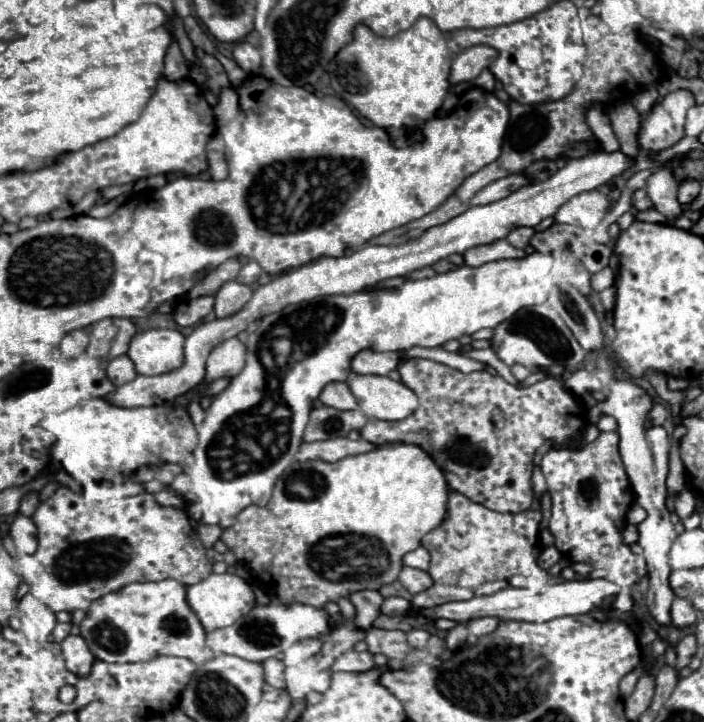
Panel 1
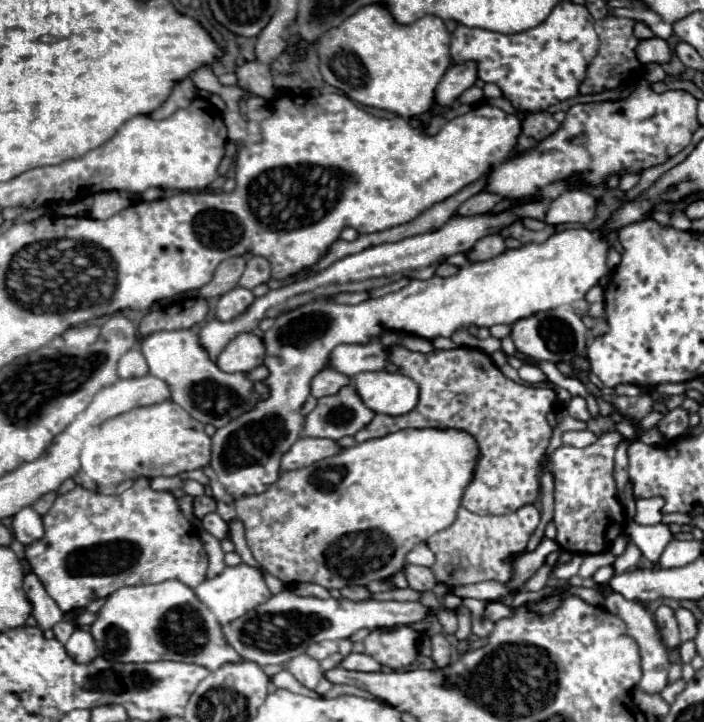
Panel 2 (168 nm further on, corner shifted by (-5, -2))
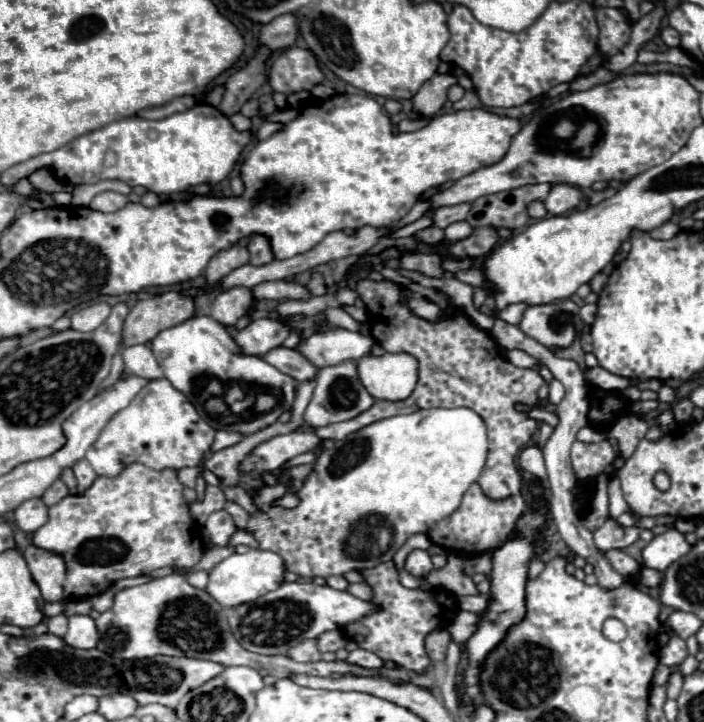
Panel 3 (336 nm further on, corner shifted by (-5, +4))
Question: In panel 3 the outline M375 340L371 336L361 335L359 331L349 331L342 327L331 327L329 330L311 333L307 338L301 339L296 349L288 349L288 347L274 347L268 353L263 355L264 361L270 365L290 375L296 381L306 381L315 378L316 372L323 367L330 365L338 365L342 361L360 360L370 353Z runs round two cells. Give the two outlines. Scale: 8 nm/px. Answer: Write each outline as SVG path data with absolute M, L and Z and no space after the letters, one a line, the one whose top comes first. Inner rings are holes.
M329 326L329 330L314 332L301 339L296 351L320 370L342 361L360 360L370 353L374 342L371 336L361 335L359 331Z
M283 345L270 349L268 353L263 355L263 358L266 363L270 363L282 373L290 375L299 382L315 378L316 372L319 371L296 349L288 349Z

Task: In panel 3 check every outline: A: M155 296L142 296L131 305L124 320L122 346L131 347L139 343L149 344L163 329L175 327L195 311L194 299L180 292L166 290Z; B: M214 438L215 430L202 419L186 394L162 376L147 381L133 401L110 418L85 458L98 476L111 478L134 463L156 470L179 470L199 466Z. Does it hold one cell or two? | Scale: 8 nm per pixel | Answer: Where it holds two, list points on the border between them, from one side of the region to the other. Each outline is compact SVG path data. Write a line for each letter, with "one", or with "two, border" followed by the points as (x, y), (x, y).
A: one
B: one

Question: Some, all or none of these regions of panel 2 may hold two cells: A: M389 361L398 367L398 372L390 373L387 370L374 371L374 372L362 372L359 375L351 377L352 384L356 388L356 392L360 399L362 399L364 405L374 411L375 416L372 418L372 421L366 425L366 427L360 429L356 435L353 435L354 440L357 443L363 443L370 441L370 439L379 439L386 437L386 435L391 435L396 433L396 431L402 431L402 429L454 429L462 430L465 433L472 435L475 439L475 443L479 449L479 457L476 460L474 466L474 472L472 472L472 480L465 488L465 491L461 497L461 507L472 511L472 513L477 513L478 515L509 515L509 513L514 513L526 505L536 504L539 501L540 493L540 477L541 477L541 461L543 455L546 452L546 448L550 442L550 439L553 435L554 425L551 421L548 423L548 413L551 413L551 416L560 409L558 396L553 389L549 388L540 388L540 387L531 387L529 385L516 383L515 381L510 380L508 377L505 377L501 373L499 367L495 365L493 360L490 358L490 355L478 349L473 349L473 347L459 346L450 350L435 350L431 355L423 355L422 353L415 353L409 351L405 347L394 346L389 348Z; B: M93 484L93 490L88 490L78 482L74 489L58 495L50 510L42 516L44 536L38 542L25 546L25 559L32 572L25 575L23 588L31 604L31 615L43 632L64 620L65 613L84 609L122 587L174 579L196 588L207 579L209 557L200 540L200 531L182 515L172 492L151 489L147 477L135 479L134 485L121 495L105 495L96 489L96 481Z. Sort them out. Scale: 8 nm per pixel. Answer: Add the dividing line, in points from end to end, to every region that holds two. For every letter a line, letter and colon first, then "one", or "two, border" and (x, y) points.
A: two, border (398, 372), (409, 376), (418, 385), (417, 402), (404, 414), (375, 414)
B: two, border (33, 571), (45, 592), (64, 613)

